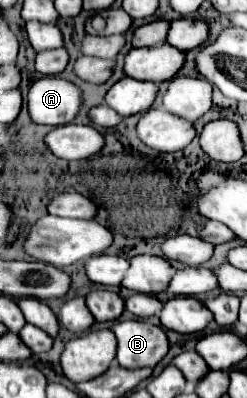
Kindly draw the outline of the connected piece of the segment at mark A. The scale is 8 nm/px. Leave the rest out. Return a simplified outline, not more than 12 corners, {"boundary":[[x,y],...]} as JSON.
{"boundary":[[61,77],[31,85],[35,123],[65,125],[79,111],[81,91]]}

